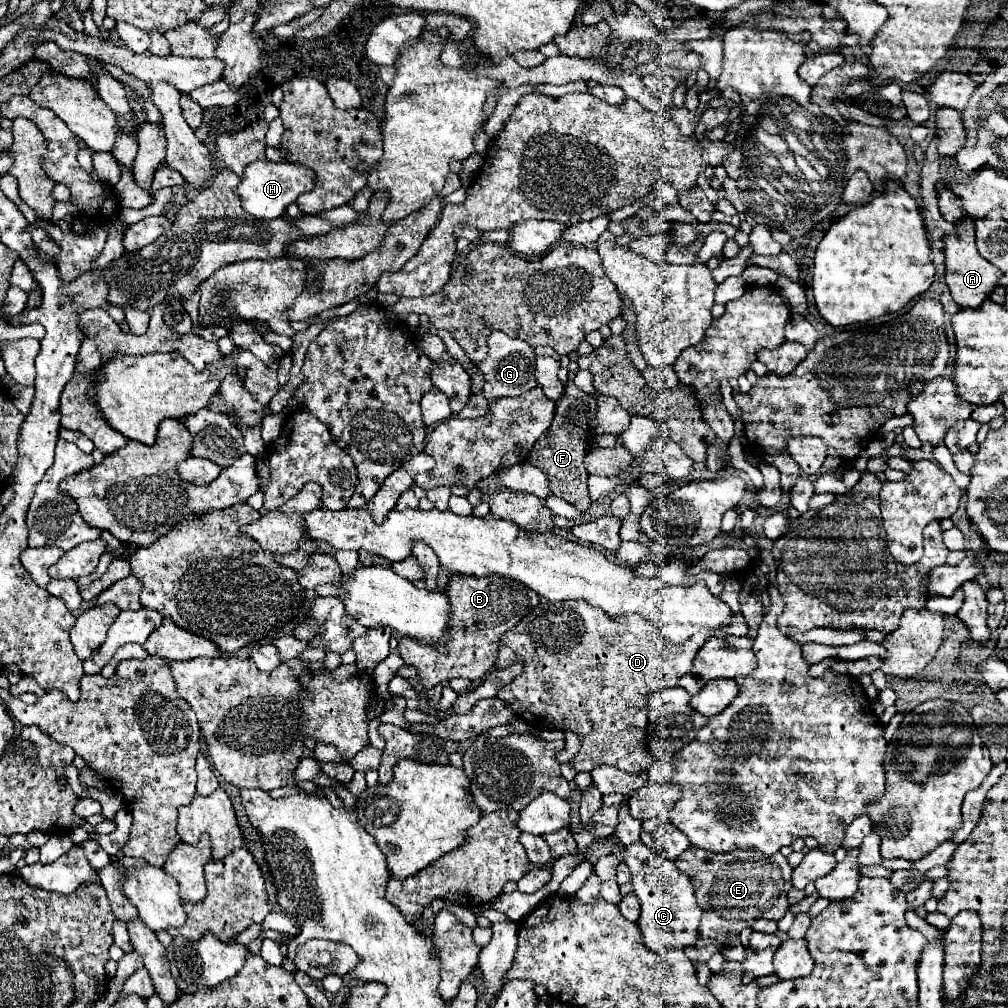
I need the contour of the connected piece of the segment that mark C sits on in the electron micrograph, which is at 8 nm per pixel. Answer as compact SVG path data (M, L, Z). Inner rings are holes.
M605 837L603 841L607 841L609 853L615 855L621 863L625 863L631 871L633 893L637 895L639 905L641 905L641 917L637 925L641 929L641 939L645 947L649 947L657 955L663 955L667 951L693 949L695 939L699 937L697 929L701 923L703 909L697 903L695 887L691 879L685 873L681 873L673 861L661 859L657 853L647 849L643 843L625 847L615 837ZM641 897L645 897L643 903L641 903Z

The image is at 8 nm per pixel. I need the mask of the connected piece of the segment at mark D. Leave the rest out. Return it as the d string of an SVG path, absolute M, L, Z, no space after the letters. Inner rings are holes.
M583 599L549 603L541 601L529 615L525 615L513 629L509 629L499 647L495 667L507 667L521 659L525 663L523 673L509 685L501 687L497 697L513 707L515 715L525 719L533 729L537 723L543 728L575 731L581 737L581 751L569 763L575 771L593 771L599 765L615 765L627 773L649 771L657 759L647 749L647 715L649 695L663 687L677 687L677 683L693 665L693 659L701 645L714 636L700 631L683 645L673 645L661 639L659 631L641 615L627 615L609 619L599 607L585 603Z

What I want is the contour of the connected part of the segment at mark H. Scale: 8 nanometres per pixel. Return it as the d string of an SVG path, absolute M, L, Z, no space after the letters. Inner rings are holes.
M253 161L247 165L241 183L237 185L237 193L243 201L243 207L249 215L257 219L277 219L283 217L285 209L297 201L299 195L309 193L315 183L313 171L301 167L297 163L275 163L275 161Z

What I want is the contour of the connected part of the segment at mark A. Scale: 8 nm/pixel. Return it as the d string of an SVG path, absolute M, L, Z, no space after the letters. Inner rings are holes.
M969 217L961 219L957 223L957 233L947 235L943 241L945 241L945 265L947 265L945 279L949 285L951 297L963 309L979 307L989 297L989 293L997 287L997 281L1003 277L1003 271L979 255L975 247L975 225L973 221L969 221Z

